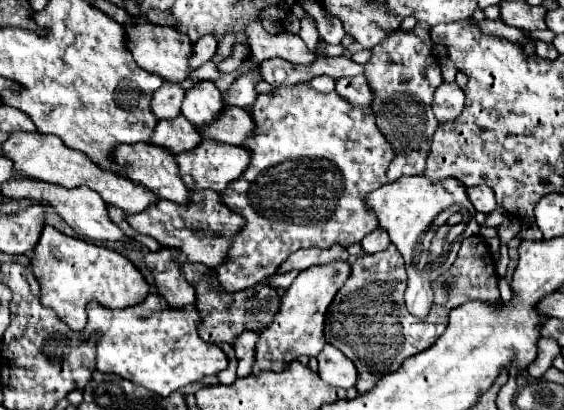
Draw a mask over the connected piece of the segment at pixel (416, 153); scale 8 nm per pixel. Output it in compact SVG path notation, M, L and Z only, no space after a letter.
M417 22L417 26L409 32L391 32L381 46L373 48L371 60L365 64L365 76L375 94L371 108L375 110L377 126L397 152L387 170L389 182L401 176L423 174L429 142L439 124L431 110L431 102L435 88L443 82L439 62L433 56L429 26L421 26L421 22Z

